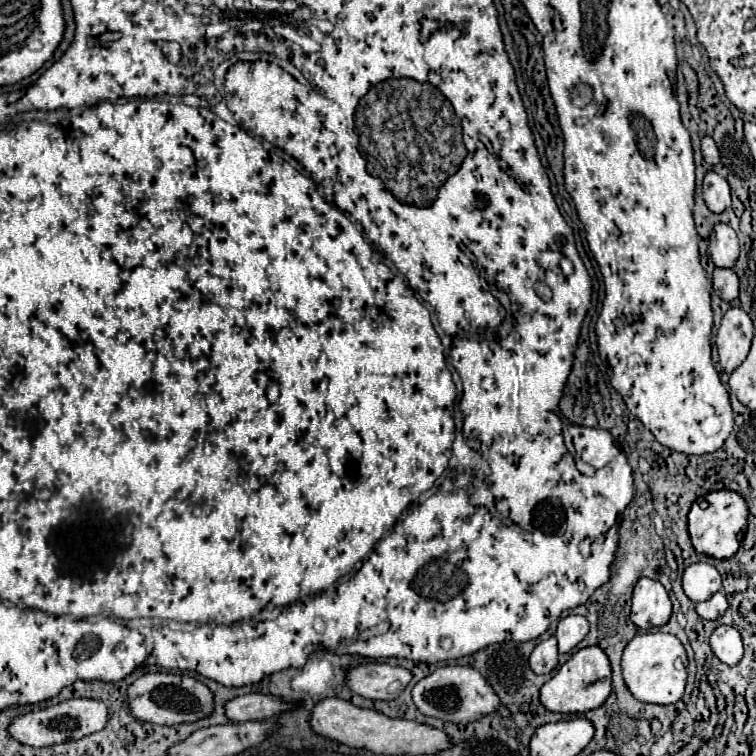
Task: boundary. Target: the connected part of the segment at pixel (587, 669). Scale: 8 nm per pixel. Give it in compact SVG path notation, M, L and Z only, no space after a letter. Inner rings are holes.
M584 647L576 651L558 673L540 689L540 703L552 713L584 713L598 709L612 691L612 669L606 653L600 647Z

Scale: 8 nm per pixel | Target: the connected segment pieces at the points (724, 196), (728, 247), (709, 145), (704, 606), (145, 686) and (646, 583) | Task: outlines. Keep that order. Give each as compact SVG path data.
M708 171L704 177L704 201L712 213L722 213L730 207L730 185L714 171Z
M716 223L710 233L710 257L716 267L734 267L740 253L736 231L726 223Z
M708 135L702 139L702 153L704 153L704 161L710 163L710 165L716 165L720 161L720 153L718 153L716 141L712 137L708 137Z
M718 591L710 599L696 603L696 613L702 619L718 619L718 617L724 615L726 607L728 607L728 603L726 603L726 597L724 597L724 591Z
M146 673L138 677L126 691L126 705L132 717L156 723L156 725L178 725L198 721L212 713L212 693L204 683L190 675L174 675L174 673Z
M642 577L632 595L632 613L630 619L640 629L660 627L668 623L672 615L672 603L660 581Z

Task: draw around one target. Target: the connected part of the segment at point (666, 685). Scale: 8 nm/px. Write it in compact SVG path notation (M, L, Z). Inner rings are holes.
M668 633L636 635L622 653L622 677L628 691L642 703L672 705L676 703L686 685L686 651L682 643Z

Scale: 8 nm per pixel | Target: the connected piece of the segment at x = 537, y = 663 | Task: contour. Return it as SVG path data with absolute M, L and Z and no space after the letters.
M550 637L546 641L540 641L530 659L530 669L536 673L536 675L542 675L542 673L550 673L556 665L558 665L558 649L556 649L556 637Z

